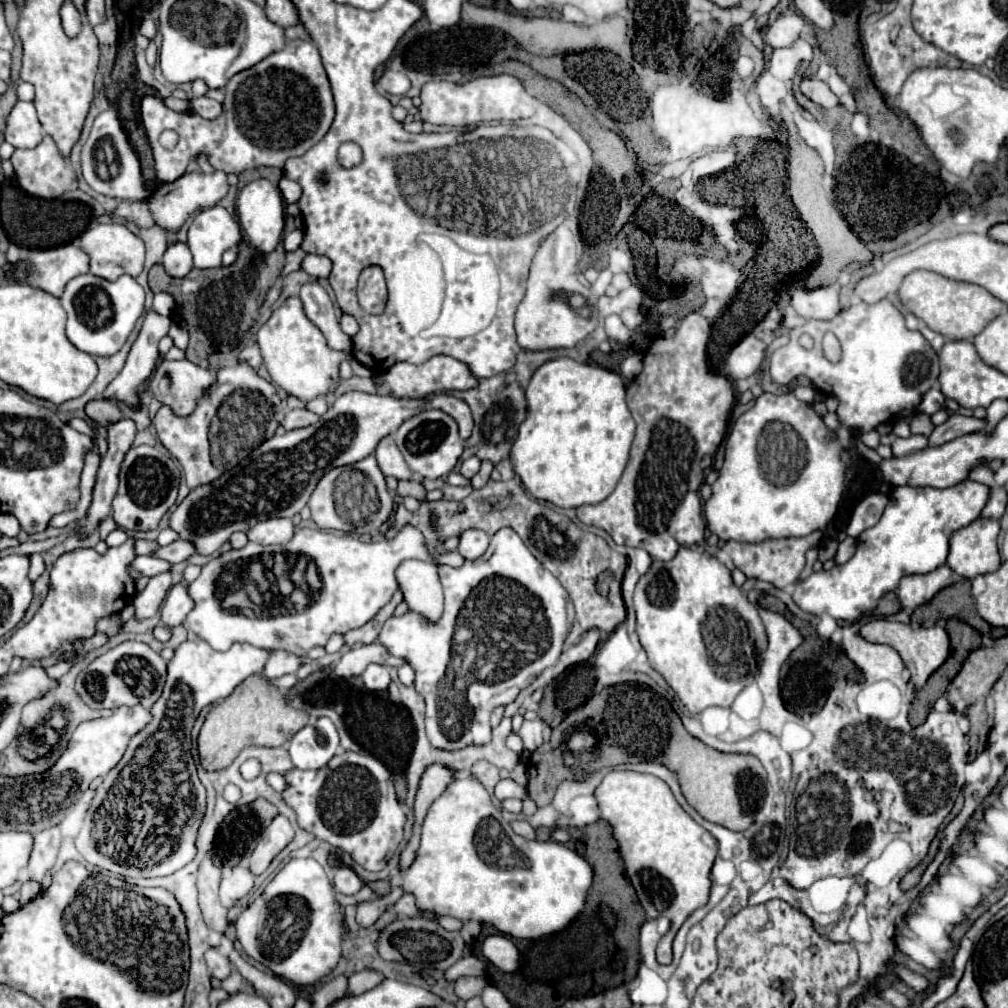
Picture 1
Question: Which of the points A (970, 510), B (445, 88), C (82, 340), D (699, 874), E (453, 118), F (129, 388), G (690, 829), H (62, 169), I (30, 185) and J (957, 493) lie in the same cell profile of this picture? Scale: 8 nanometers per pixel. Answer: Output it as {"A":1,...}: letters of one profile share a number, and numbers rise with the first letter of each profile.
{"A":1,"B":2,"C":3,"D":4,"E":2,"F":5,"G":4,"H":6,"I":6,"J":1}

